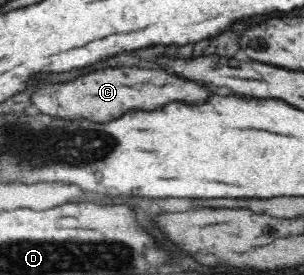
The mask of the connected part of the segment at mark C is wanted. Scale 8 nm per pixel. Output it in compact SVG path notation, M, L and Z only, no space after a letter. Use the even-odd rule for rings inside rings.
M121 67L121 69L103 69L103 71L93 71L85 77L75 79L73 83L61 83L61 85L49 85L49 83L39 83L31 101L35 107L51 117L59 119L89 119L95 123L107 123L123 113L137 109L137 111L155 111L167 105L167 101L183 101L189 105L199 105L209 99L213 91L205 89L193 81L187 81L177 75L167 75L165 71L157 69L131 69L131 67Z

